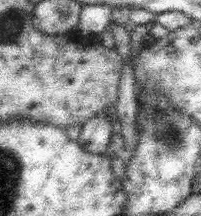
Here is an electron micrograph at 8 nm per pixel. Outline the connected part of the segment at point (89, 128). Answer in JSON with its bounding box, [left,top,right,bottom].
[77,113,113,155]

